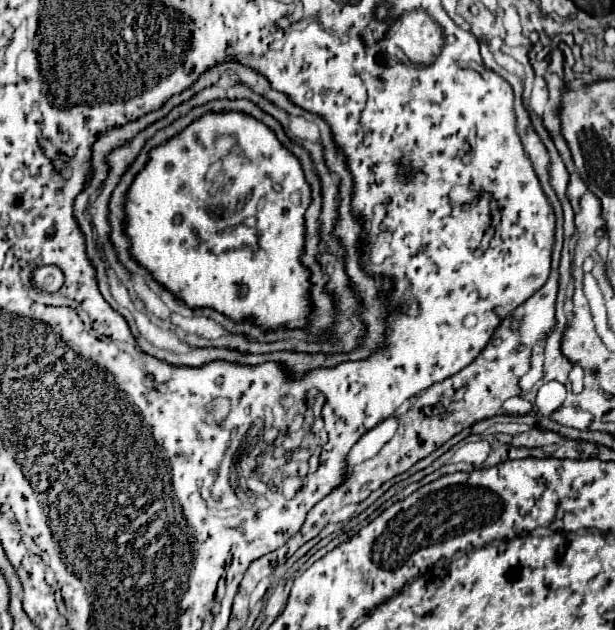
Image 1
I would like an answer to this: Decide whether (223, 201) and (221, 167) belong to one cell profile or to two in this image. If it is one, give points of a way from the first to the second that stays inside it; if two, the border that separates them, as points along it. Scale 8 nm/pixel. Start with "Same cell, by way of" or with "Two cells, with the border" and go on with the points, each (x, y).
Same cell, by way of (220, 184)

